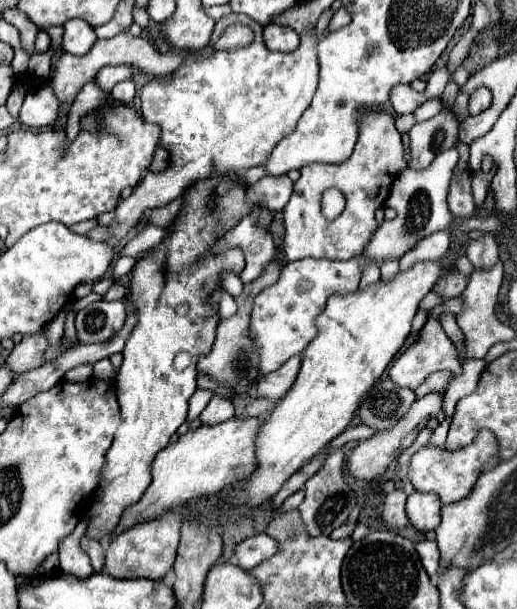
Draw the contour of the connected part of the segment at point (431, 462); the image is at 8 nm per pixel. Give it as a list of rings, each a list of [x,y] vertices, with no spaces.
[[[481,431],[469,447],[463,447],[455,453],[451,453],[447,449],[437,449],[437,447],[425,445],[411,457],[407,477],[411,479],[411,483],[415,485],[417,491],[433,491],[441,497],[441,503],[453,503],[453,501],[459,501],[469,495],[473,483],[477,481],[477,477],[481,473],[481,467],[493,457],[497,457],[497,441],[491,431]]]

